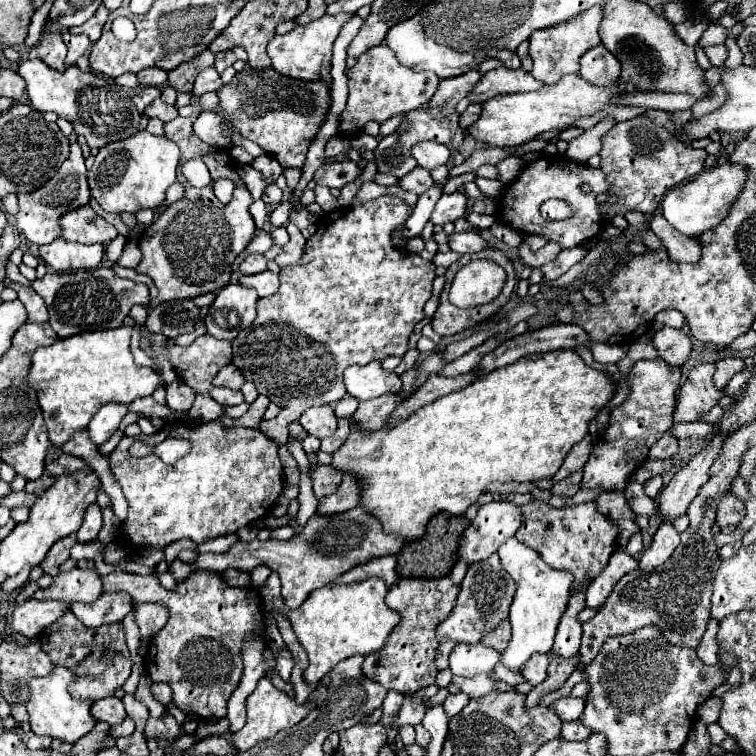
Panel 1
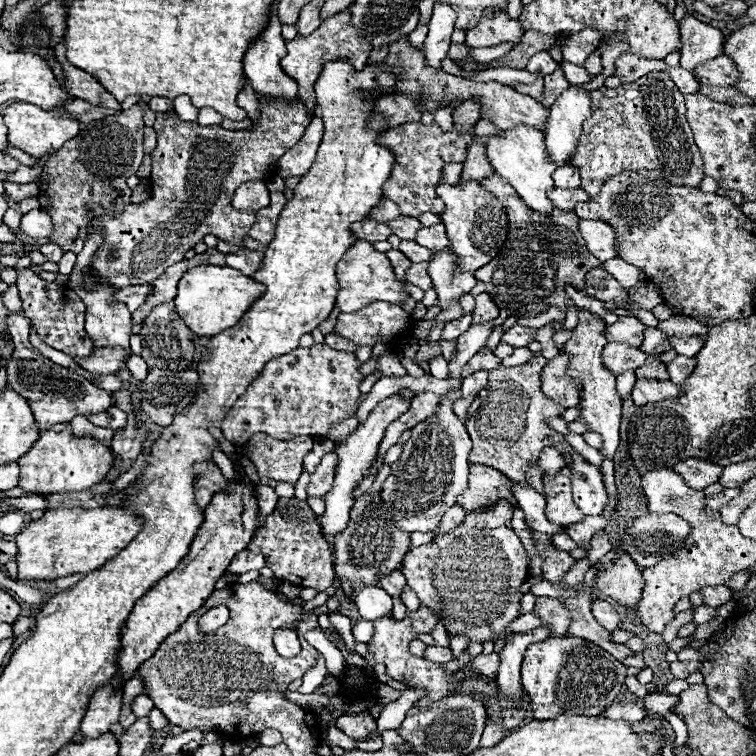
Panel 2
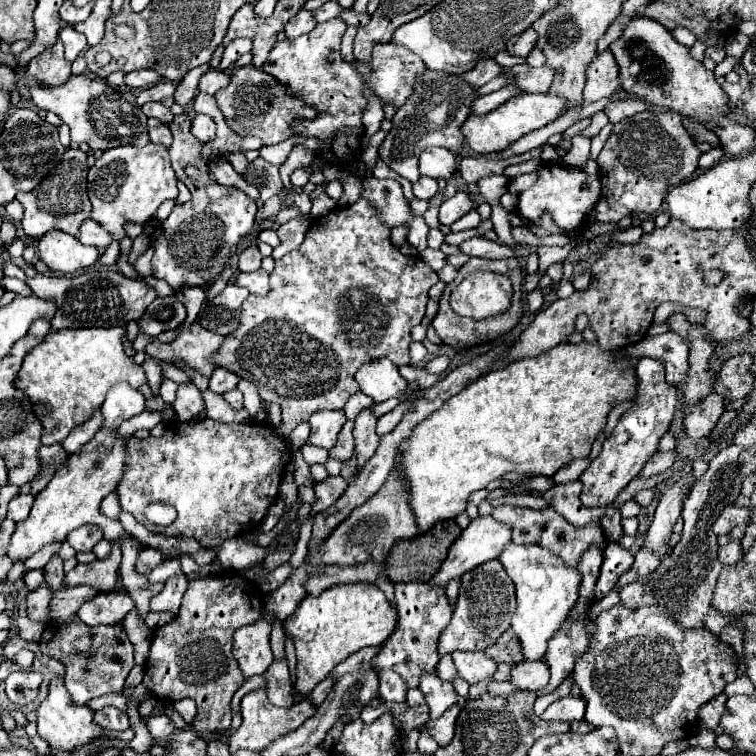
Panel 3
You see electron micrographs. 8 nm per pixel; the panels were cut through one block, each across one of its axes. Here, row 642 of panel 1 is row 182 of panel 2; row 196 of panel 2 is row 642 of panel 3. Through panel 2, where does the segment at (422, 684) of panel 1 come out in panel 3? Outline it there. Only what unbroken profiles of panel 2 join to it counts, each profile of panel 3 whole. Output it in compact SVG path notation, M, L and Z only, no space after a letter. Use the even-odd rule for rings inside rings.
M400 582L396 584L396 610L398 624L394 634L384 642L380 654L374 658L374 670L394 670L398 672L408 688L416 688L424 672L434 672L438 664L438 638L440 632L452 618L452 606L446 598L444 588L434 588L422 582Z

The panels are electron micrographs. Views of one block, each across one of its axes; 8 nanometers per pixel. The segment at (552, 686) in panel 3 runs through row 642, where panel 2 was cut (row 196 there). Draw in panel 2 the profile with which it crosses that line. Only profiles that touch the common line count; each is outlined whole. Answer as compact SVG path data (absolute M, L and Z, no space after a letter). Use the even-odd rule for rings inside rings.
M556 188L550 190L550 196L548 196L556 208L560 210L574 210L574 206L578 202L586 202L588 200L588 194L586 190L582 188L570 188L570 190L564 190L564 188Z

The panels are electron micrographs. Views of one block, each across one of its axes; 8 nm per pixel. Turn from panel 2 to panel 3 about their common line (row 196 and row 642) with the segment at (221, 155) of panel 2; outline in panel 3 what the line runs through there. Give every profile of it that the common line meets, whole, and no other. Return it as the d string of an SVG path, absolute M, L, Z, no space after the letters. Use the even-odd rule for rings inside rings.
M236 570L190 580L176 620L154 630L150 636L150 654L144 664L142 684L156 698L196 700L198 716L192 720L192 730L212 734L212 738L228 734L232 724L230 700L244 684L242 670L232 656L232 634L242 626L254 624L260 614L262 594L258 584Z

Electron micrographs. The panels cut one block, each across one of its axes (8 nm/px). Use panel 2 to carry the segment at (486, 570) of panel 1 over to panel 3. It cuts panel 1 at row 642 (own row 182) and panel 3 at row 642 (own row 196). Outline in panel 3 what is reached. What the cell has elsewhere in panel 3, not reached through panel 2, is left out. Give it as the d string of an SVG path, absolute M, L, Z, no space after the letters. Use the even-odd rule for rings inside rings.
M490 560L466 572L460 578L460 596L458 596L452 620L442 632L442 638L438 644L440 658L456 650L466 650L466 652L486 650L502 636L502 632L510 628L510 618L514 616L514 612L516 612L514 582L506 574L500 560Z

